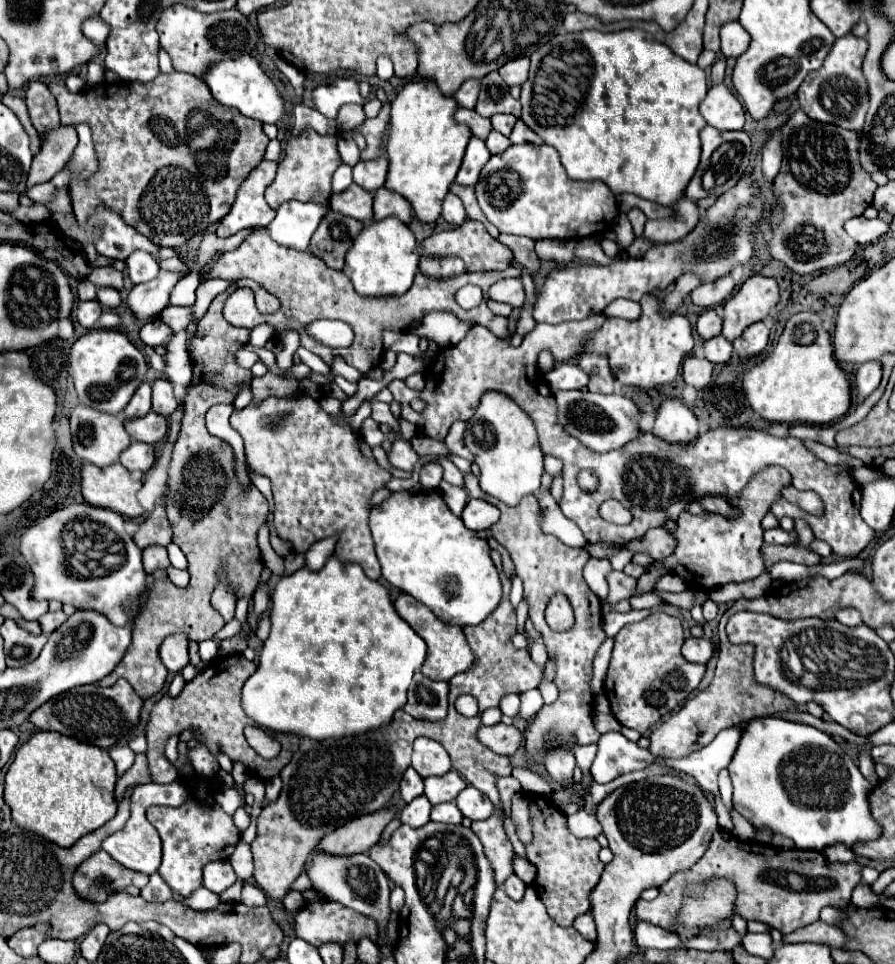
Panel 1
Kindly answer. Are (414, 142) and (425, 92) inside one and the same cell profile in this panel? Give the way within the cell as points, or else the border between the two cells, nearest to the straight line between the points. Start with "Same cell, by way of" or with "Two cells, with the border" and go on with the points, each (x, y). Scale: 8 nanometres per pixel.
Same cell, by way of (413, 141)

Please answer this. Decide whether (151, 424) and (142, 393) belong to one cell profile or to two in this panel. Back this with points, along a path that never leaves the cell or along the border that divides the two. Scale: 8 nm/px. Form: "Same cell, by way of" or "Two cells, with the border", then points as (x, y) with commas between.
Two cells, with the border (124, 420), (145, 417), (146, 415), (148, 415), (148, 413), (151, 412)

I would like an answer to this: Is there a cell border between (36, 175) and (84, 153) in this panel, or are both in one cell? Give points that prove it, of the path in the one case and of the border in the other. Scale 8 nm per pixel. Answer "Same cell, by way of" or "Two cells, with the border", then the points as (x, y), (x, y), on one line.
Two cells, with the border (50, 182), (52, 177), (55, 177), (56, 173), (59, 173), (66, 166), (66, 163), (72, 158), (74, 149), (78, 146), (79, 139), (75, 126)

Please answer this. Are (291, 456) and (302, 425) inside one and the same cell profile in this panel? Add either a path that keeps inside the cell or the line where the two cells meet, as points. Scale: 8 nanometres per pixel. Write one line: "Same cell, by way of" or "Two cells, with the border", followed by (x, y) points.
Same cell, by way of (285, 435)

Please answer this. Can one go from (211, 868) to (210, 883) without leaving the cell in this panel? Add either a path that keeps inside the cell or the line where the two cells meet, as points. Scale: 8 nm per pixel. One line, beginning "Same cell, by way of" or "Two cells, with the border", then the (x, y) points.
Same cell, by way of (210, 876)

